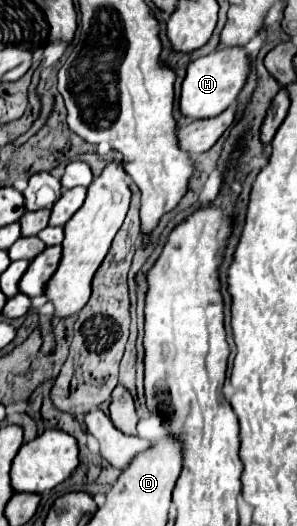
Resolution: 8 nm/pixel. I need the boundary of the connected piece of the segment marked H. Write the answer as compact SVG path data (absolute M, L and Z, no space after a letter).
M218 48L216 52L194 60L188 66L186 78L182 82L180 114L192 120L204 120L204 118L218 116L228 106L236 104L238 94L246 84L248 72L250 72L250 64L248 64L248 56L244 48Z

